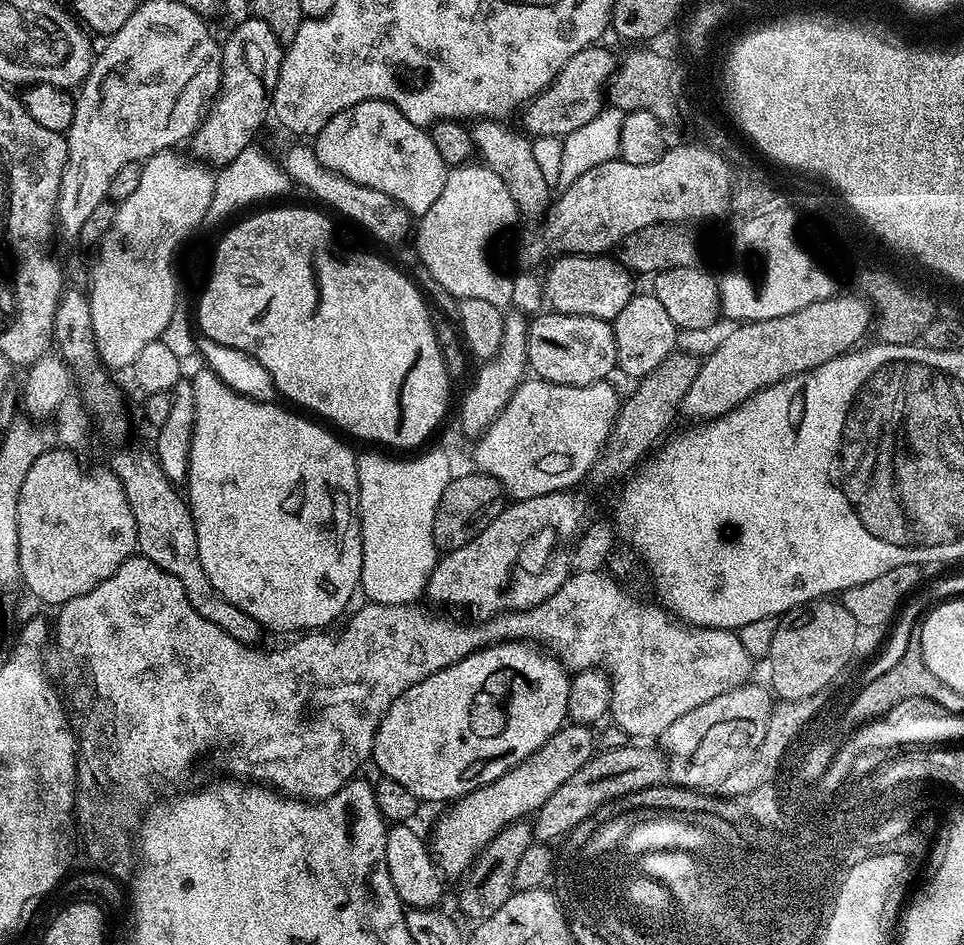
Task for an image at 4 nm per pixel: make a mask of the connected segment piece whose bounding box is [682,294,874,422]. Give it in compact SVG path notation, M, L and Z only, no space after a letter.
M837 294L822 302L814 302L810 306L802 306L802 310L794 310L794 314L786 314L773 320L754 320L741 323L733 332L728 332L720 340L720 345L707 357L703 357L698 378L690 382L690 390L686 390L686 398L682 405L683 415L688 415L692 422L707 422L724 416L734 410L742 402L746 402L756 392L769 388L772 384L782 382L791 376L803 372L813 372L818 366L830 362L836 356L853 351L873 327L874 313L868 300L859 294L843 296Z

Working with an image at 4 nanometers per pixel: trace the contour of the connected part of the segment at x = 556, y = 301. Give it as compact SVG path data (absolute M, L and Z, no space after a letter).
M608 254L599 256L561 255L551 261L548 276L543 277L544 298L553 312L578 314L599 320L613 321L634 295L633 273Z

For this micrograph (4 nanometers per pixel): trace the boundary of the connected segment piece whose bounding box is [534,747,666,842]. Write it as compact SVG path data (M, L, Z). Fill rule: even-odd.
M612 748L609 752L597 751L592 759L578 769L566 782L546 798L546 802L534 813L534 836L540 842L553 842L559 835L572 833L575 827L584 819L590 818L596 811L608 806L618 795L624 796L628 792L637 792L643 788L654 788L666 776L666 758L658 758L658 750L651 748Z

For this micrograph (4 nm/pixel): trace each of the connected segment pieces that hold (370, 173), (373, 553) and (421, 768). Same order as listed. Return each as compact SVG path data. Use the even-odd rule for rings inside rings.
M367 100L330 118L314 138L314 151L324 168L367 188L382 190L416 218L434 206L450 171L431 135L384 100Z
M421 451L419 454L421 456L416 456L413 460L387 460L384 456L379 456L376 452L360 452L356 458L356 469L358 470L358 490L360 491L360 537L362 538L362 574L360 575L360 588L362 592L365 592L367 599L371 601L373 604L414 604L419 601L421 597L425 595L427 586L428 586L428 579L430 578L430 574L434 570L434 566L436 565L436 561L438 559L438 549L436 543L434 542L434 514L438 510L438 502L442 498L442 494L446 490L446 486L449 484L451 480L454 479L454 471L452 472L452 464L448 461L448 456L444 452L424 452Z
M505 640L503 644L490 644L486 648L478 648L466 658L446 666L440 672L430 674L430 678L410 686L410 690L406 690L398 698L394 698L390 710L386 710L386 714L376 731L370 757L371 763L373 765L376 763L381 768L379 771L383 775L394 778L394 782L399 782L401 786L406 786L406 790L410 790L410 794L414 794L416 799L421 802L427 802L427 800L444 800L443 802L459 800L461 796L470 794L496 779L502 778L511 768L519 766L524 760L530 758L556 731L563 728L568 720L568 699L570 698L571 685L569 669L565 668L551 651L545 650L535 643L522 640Z

